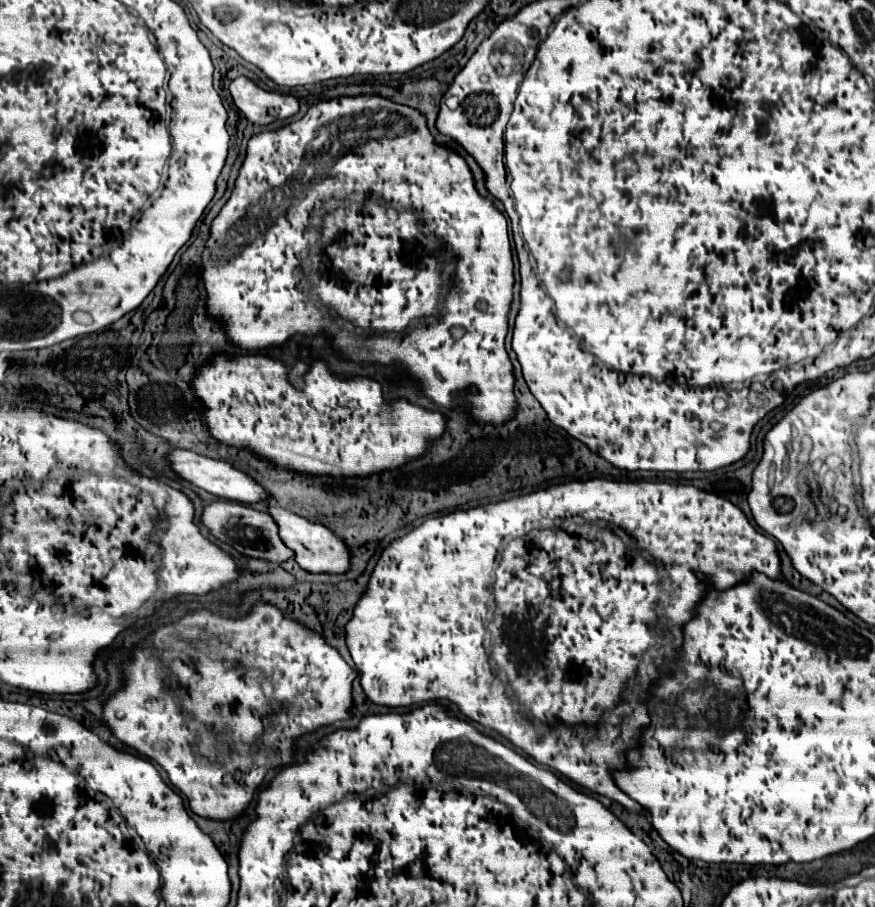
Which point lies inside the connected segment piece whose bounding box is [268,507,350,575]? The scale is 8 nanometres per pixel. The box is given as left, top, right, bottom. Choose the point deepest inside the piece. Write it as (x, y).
(318, 550)

